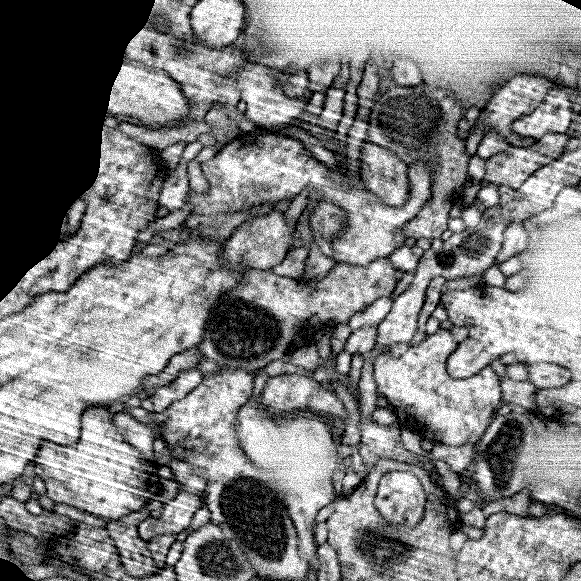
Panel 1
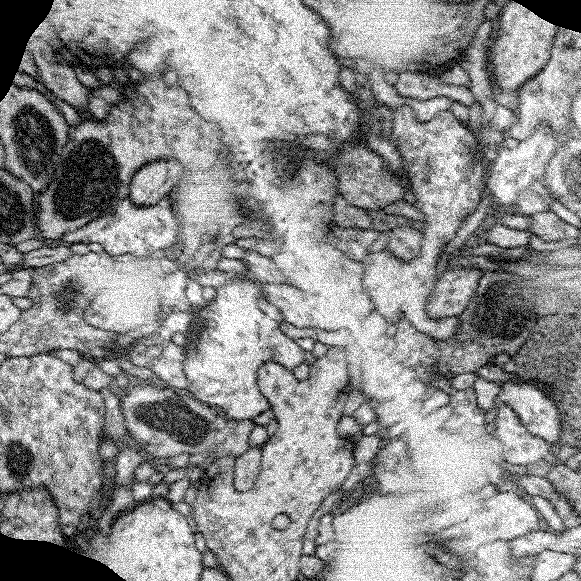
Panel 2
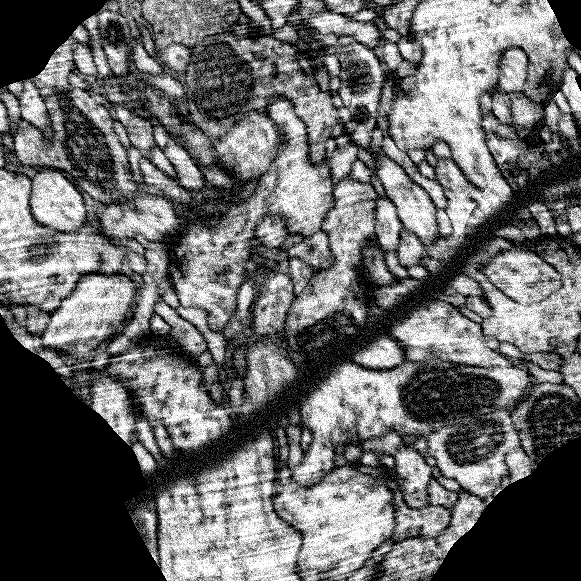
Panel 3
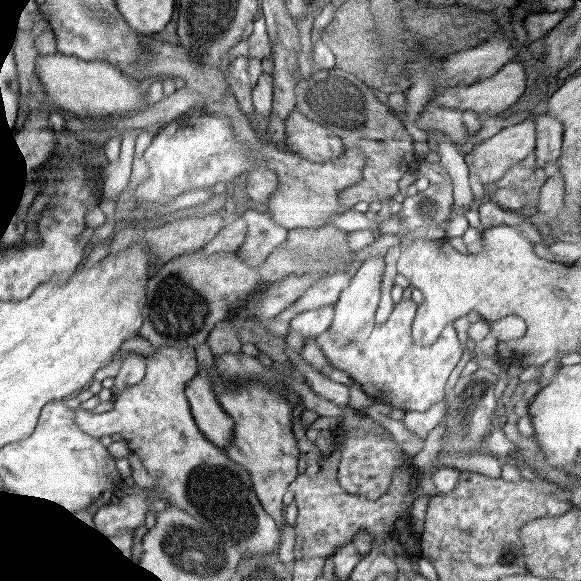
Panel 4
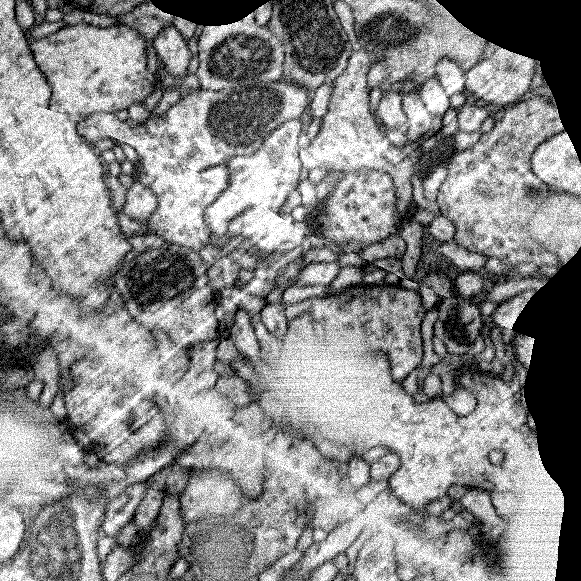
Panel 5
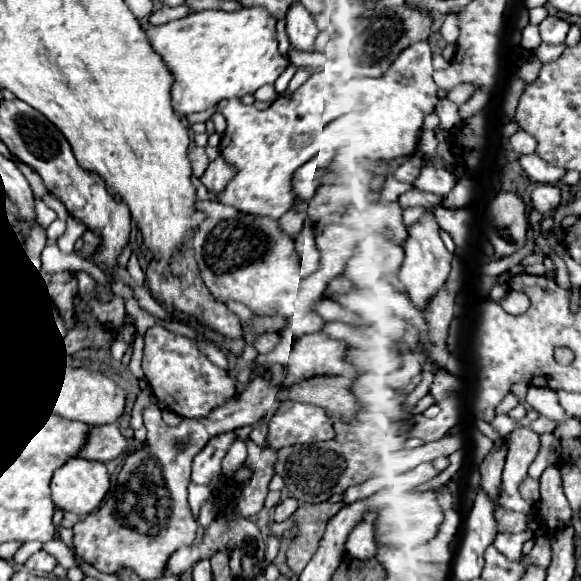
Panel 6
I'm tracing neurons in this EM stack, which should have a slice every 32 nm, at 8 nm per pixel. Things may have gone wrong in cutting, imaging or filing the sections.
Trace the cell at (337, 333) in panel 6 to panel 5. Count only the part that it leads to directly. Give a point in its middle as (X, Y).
(240, 393)

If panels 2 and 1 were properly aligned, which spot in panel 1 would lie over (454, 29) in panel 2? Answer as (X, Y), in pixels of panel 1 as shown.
(124, 155)

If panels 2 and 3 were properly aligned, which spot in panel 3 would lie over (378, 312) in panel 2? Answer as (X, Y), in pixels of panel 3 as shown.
(333, 172)

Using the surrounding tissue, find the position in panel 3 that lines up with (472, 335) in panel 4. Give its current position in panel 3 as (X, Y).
(505, 116)

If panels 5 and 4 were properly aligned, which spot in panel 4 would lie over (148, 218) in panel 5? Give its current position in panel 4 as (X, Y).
(142, 357)

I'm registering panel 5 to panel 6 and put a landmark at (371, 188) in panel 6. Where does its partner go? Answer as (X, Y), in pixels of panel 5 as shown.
(265, 286)

